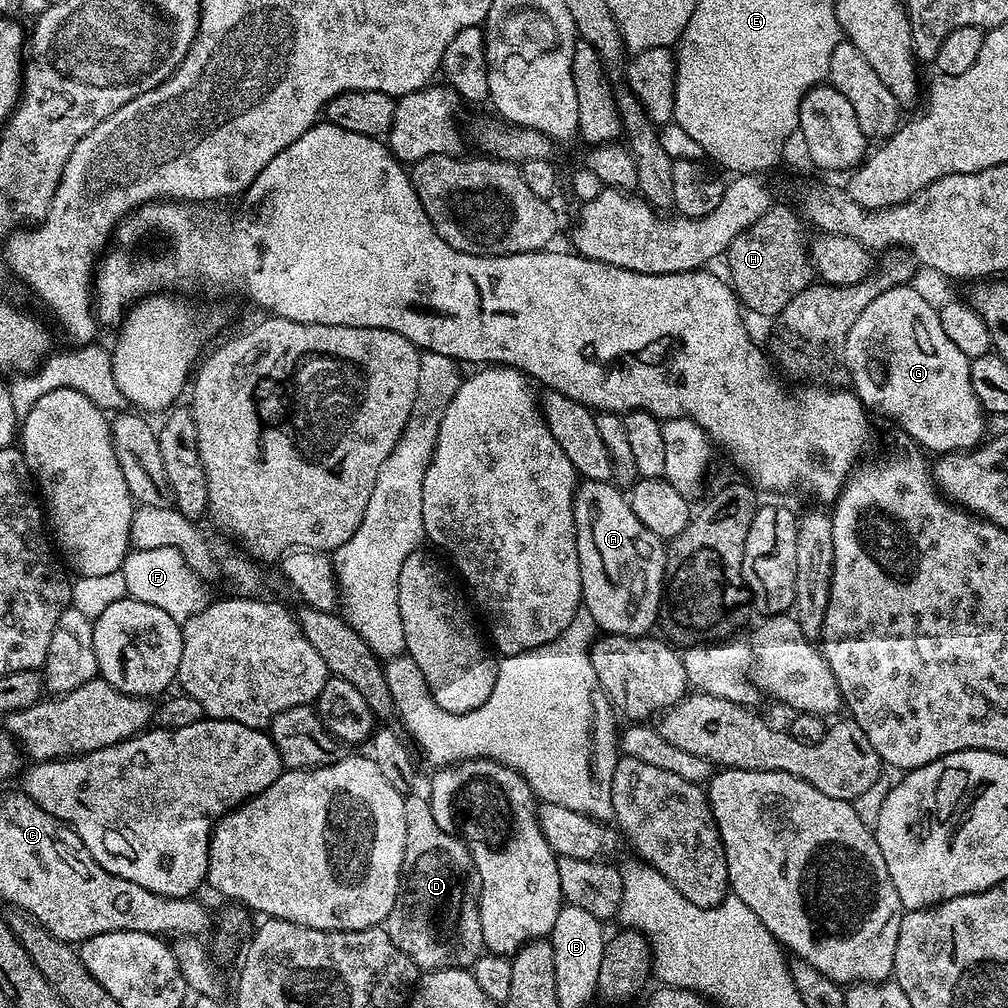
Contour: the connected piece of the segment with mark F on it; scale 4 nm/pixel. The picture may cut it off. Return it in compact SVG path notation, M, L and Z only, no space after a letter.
M137 548L124 557L122 569L128 596L138 602L150 602L158 610L166 610L170 618L181 622L190 619L206 603L201 577L193 572L178 548Z

